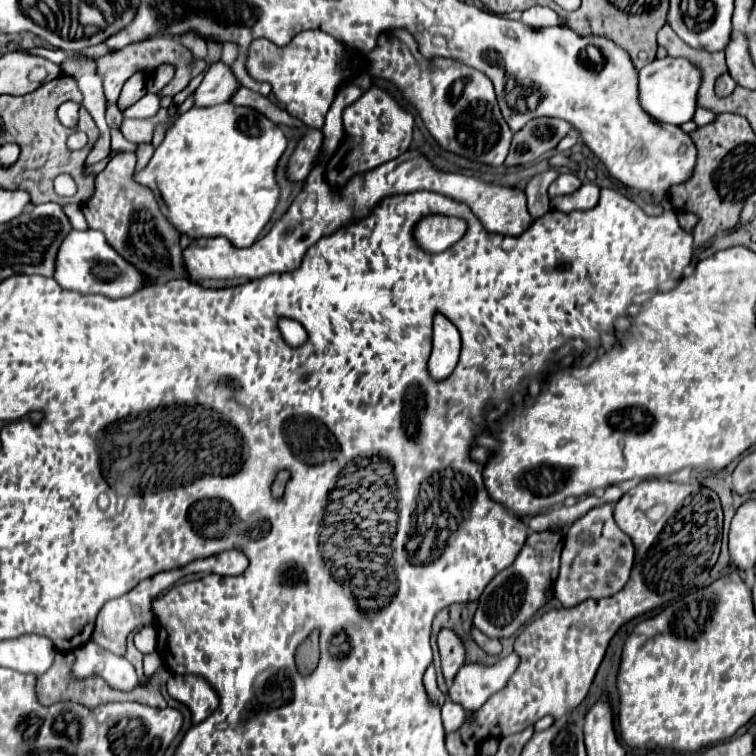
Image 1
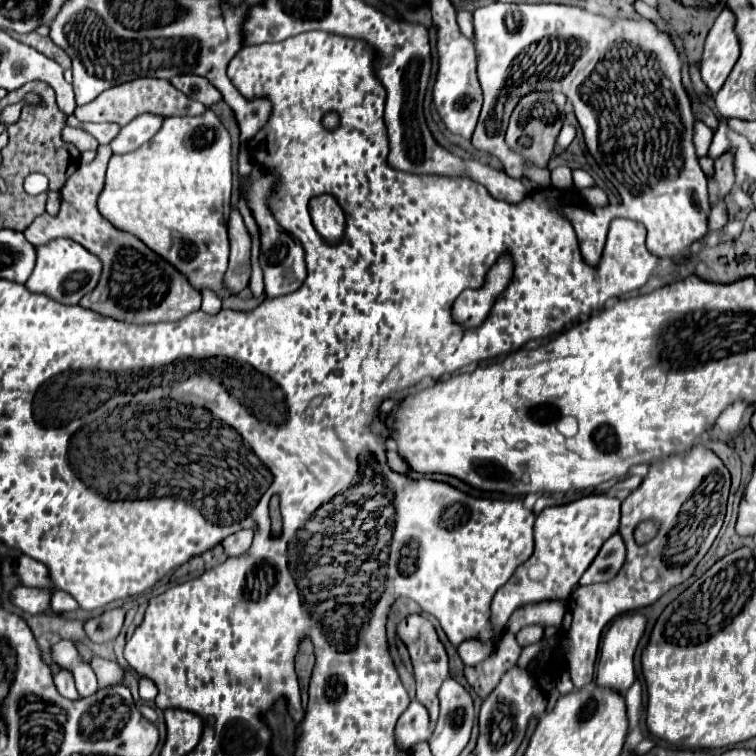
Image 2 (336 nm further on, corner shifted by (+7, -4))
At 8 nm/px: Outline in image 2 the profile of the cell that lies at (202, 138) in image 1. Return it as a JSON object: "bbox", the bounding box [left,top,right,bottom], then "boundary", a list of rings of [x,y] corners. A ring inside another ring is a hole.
{"bbox":[98,109,232,297],"boundary":[[[206,109],[200,117],[170,117],[164,121],[162,129],[142,147],[138,147],[132,153],[126,155],[112,155],[108,161],[108,171],[106,171],[106,185],[104,191],[100,193],[98,199],[98,209],[100,213],[118,229],[124,229],[128,233],[134,233],[136,237],[140,237],[152,251],[156,251],[160,257],[164,257],[168,263],[172,263],[180,273],[184,273],[188,277],[188,281],[196,287],[210,287],[212,291],[218,293],[218,297],[228,297],[232,293],[228,293],[226,289],[222,289],[222,275],[226,271],[228,265],[228,217],[230,217],[230,189],[232,189],[232,139],[228,129],[222,125],[222,121],[216,117],[216,113],[212,109]]]}

